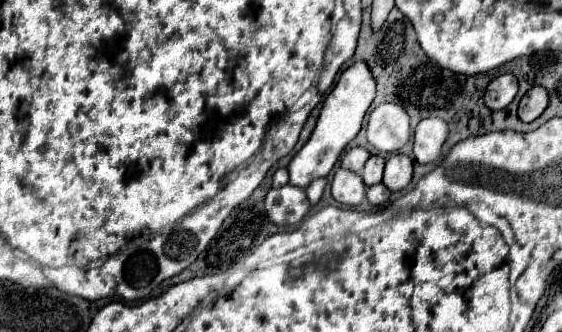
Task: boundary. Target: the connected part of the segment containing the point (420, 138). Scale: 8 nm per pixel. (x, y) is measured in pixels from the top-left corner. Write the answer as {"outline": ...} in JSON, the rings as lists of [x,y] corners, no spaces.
{"outline":[[[426,118],[418,124],[414,134],[414,158],[420,164],[436,162],[448,138],[448,124],[444,120]]]}

